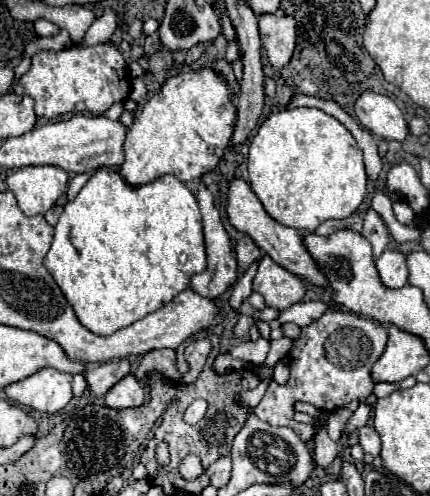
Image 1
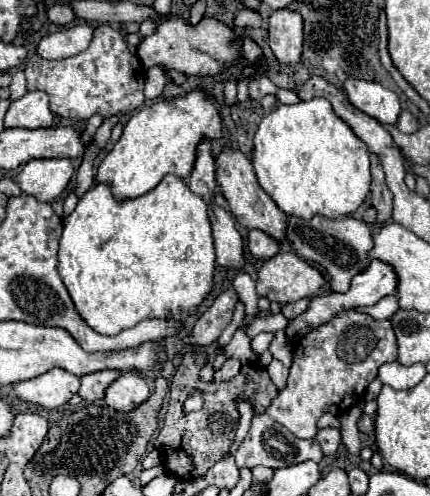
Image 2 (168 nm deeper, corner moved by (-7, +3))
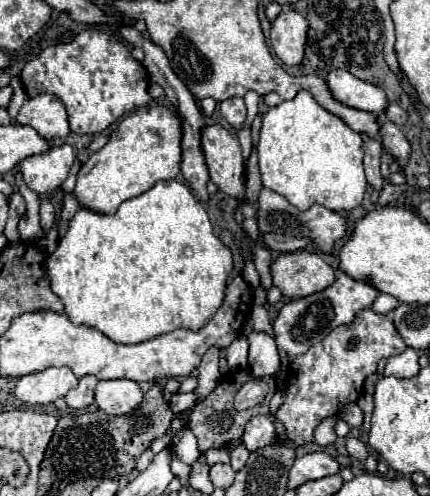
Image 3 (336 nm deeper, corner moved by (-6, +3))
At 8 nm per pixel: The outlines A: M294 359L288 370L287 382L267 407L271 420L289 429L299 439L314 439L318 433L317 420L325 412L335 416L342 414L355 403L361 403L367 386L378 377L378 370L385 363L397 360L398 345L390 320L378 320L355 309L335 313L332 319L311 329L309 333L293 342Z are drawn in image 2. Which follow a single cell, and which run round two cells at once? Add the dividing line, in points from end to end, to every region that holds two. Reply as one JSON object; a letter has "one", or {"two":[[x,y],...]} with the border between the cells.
{"A":"one"}

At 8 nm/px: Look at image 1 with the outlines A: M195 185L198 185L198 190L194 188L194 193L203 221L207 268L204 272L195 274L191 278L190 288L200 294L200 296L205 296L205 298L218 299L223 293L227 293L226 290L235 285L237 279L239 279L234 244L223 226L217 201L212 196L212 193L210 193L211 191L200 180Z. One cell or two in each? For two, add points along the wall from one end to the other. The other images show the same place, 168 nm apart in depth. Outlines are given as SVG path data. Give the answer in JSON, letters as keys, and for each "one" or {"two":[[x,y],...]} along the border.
{"A":"one"}

